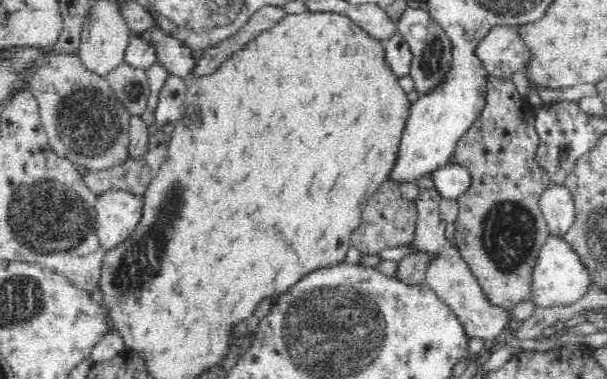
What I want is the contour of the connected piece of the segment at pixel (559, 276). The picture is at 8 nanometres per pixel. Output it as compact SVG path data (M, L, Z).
M549 234L543 242L539 255L535 260L535 266L531 270L531 294L529 300L537 306L551 308L551 306L569 306L582 298L591 287L591 277L579 257L566 244L563 237Z

